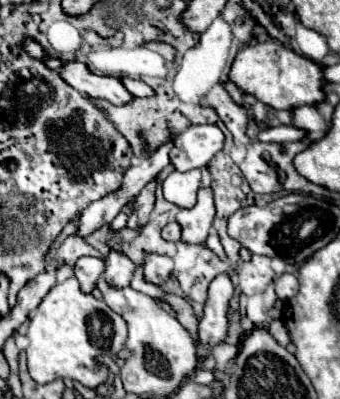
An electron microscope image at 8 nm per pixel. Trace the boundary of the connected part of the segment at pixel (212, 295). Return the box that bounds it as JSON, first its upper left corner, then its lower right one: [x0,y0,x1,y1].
[197,273,233,359]

